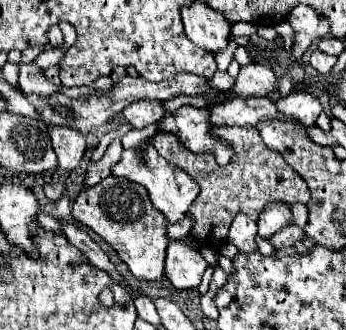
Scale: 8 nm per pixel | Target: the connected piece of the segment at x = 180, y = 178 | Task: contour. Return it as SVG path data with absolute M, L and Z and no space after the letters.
M150 145L148 149L142 149L142 167L138 167L138 159L134 157L134 149L124 149L122 159L120 159L120 163L114 167L112 175L114 175L114 177L126 177L126 179L130 179L130 181L146 187L146 189L148 189L148 195L150 195L150 199L152 199L152 205L158 207L158 209L166 215L166 219L168 219L170 223L182 221L182 219L186 217L186 211L190 209L192 201L194 201L194 199L198 197L198 193L200 193L198 183L196 183L188 173L184 173L180 167L174 167L174 165L166 163L166 161L156 153L156 149L154 149L152 145Z

